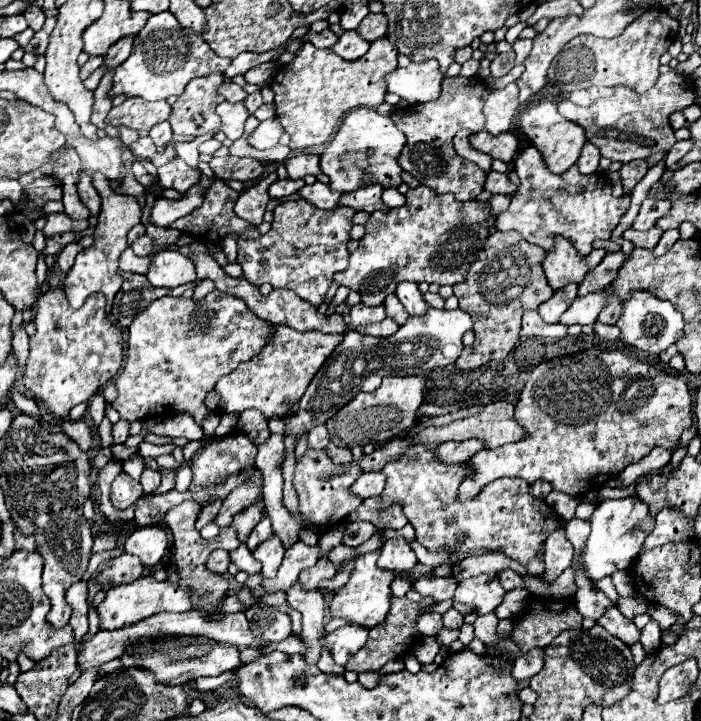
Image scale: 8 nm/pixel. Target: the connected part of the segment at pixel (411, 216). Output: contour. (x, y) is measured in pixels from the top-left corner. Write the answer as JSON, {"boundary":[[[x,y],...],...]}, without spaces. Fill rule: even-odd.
{"boundary":[[[419,186],[419,188],[415,188],[415,190],[409,190],[409,192],[407,192],[407,200],[409,200],[409,204],[405,204],[405,206],[401,206],[401,208],[391,208],[391,210],[389,210],[387,214],[383,214],[383,212],[373,212],[373,214],[371,214],[369,222],[365,224],[365,228],[367,228],[367,234],[365,234],[363,238],[361,238],[361,242],[359,242],[359,248],[357,248],[357,250],[355,250],[355,252],[351,254],[351,258],[349,258],[349,268],[347,268],[347,270],[343,270],[343,272],[337,272],[337,274],[335,274],[335,282],[339,282],[339,284],[345,284],[345,286],[349,286],[351,290],[359,292],[359,294],[361,294],[361,302],[363,302],[365,306],[379,306],[379,304],[383,304],[383,300],[385,300],[385,298],[387,298],[389,294],[393,294],[393,292],[395,292],[395,288],[397,288],[397,284],[399,284],[401,280],[411,280],[411,282],[417,282],[417,284],[419,284],[419,282],[425,282],[425,280],[427,280],[429,284],[433,284],[433,282],[435,282],[435,284],[439,284],[439,286],[441,286],[441,284],[451,284],[451,286],[455,286],[455,284],[461,284],[461,282],[465,282],[465,274],[469,272],[471,264],[473,264],[473,262],[477,260],[479,252],[483,250],[483,246],[485,246],[485,242],[487,242],[487,238],[489,238],[489,224],[487,224],[487,220],[489,220],[489,216],[491,216],[491,206],[489,206],[487,202],[479,202],[479,200],[467,200],[467,202],[459,202],[459,200],[457,200],[457,198],[455,198],[453,194],[435,194],[433,190],[429,190],[429,188],[425,188],[425,186]],[[451,234],[453,234],[453,244],[449,246],[449,248],[451,248],[451,250],[449,250],[449,252],[451,252],[451,266],[439,266],[439,262],[441,262],[441,260],[435,260],[435,258],[439,258],[439,252],[445,252],[445,250],[447,250],[447,248],[445,248],[443,244],[445,244],[445,242],[447,242],[447,240],[451,238]]]}

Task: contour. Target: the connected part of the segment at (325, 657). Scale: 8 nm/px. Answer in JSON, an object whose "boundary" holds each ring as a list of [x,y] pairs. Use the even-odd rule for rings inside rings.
{"boundary":[[[323,632],[323,636],[321,636],[321,640],[319,640],[319,644],[321,644],[321,656],[319,656],[319,662],[317,662],[319,670],[321,670],[321,672],[327,672],[327,674],[343,674],[345,668],[335,664],[335,660],[331,658],[331,652],[327,652],[327,644],[325,644],[323,638],[325,638],[325,632]]]}

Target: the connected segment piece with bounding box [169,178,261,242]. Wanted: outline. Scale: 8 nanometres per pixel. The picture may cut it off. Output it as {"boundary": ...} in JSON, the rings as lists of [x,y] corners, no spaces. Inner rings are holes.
{"boundary":[[[215,178],[213,184],[209,186],[209,190],[203,196],[203,204],[199,208],[195,208],[191,214],[179,218],[169,228],[179,230],[181,234],[189,234],[189,236],[193,236],[195,240],[201,240],[201,242],[223,242],[223,238],[227,238],[229,234],[237,234],[239,240],[255,240],[255,238],[261,236],[259,230],[255,226],[247,224],[245,220],[241,220],[239,216],[235,216],[235,212],[233,212],[237,198],[239,198],[239,192],[229,188],[225,180]]]}

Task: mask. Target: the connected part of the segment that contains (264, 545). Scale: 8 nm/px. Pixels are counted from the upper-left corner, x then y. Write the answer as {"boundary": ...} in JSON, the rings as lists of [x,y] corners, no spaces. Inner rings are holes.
{"boundary":[[[273,534],[269,540],[261,542],[253,550],[253,556],[263,564],[263,570],[261,570],[263,576],[273,578],[277,574],[277,568],[279,568],[281,560],[283,560],[283,552],[285,552],[285,546],[283,546],[283,542],[279,540],[277,534]]]}

